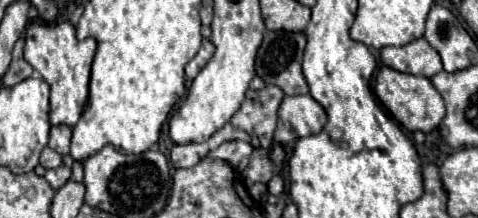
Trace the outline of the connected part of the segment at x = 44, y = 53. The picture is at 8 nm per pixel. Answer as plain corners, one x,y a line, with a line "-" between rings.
70,22
62,24
30,24
26,30
26,62
42,74
42,78
50,84
50,124
52,126
76,126
82,118
88,94
90,94
90,66
96,54
96,40
76,40
76,30

